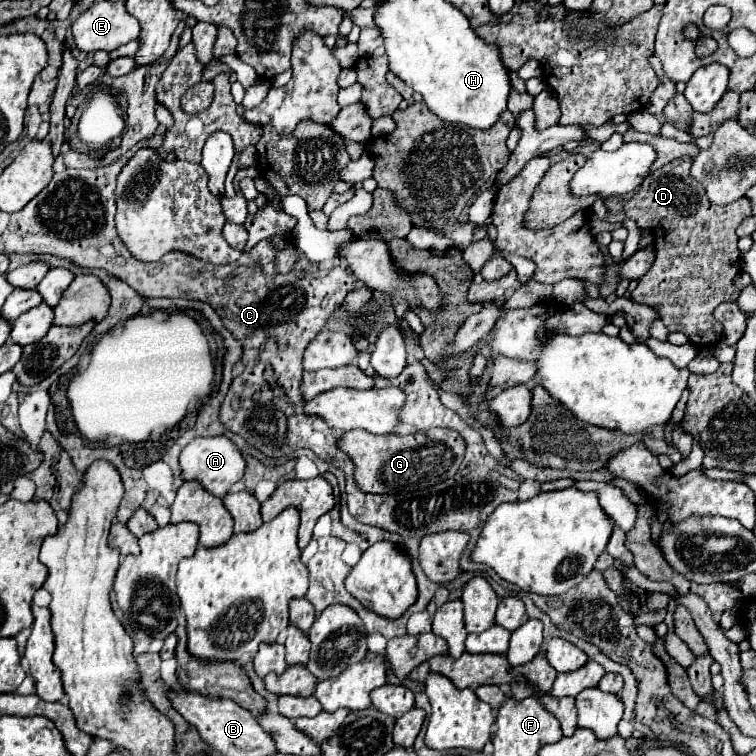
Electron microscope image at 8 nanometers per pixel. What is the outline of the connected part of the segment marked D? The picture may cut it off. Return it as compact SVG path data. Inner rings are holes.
M683 157L667 163L655 173L647 175L637 195L633 195L625 203L625 217L631 217L641 227L649 227L655 231L655 263L647 275L643 275L637 283L637 289L631 297L637 303L659 303L661 319L669 331L683 331L693 345L709 345L717 343L723 333L723 325L715 321L713 311L717 305L727 301L737 301L741 289L735 287L735 277L741 271L737 263L741 253L737 249L737 225L751 215L751 203L741 197L729 205L713 205L707 199L707 193L699 181L689 175L693 159Z

